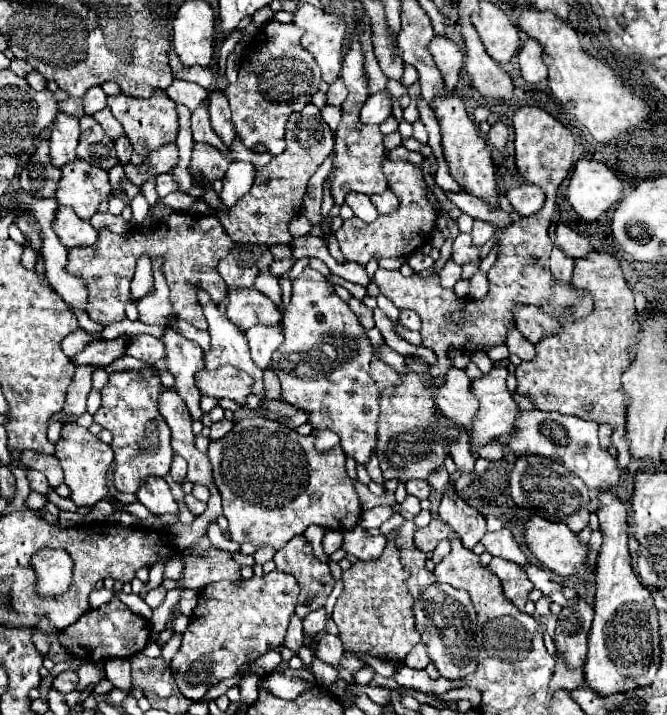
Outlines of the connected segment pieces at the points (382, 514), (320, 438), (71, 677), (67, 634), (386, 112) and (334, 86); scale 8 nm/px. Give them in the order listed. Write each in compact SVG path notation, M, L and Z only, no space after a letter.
M366 510L362 514L362 522L360 526L370 530L370 528L378 528L382 522L386 522L390 516L394 514L394 510Z
M314 430L314 436L316 436L316 450L318 452L324 452L324 446L326 446L326 450L332 446L340 446L340 438L330 430Z
M66 670L66 672L60 672L60 674L54 678L52 688L58 690L60 694L68 694L68 692L72 692L72 690L76 688L76 684L78 684L78 676L76 676L76 672Z
M114 592L112 600L108 604L84 612L84 616L80 616L80 620L76 620L76 624L70 624L68 628L64 628L64 632L56 632L62 648L82 662L104 662L104 660L110 660L110 658L132 658L134 654L142 652L146 648L150 634L152 634L150 622L146 618L134 614L126 604L122 604L120 598L118 598L118 592Z
M384 92L372 94L360 110L360 120L364 124L382 124L392 114L392 102L384 96Z
M336 80L336 82L332 82L330 84L330 90L328 90L328 104L334 104L334 106L340 106L344 100L346 100L346 96L348 96L348 88L346 88L346 84L342 84L344 80Z

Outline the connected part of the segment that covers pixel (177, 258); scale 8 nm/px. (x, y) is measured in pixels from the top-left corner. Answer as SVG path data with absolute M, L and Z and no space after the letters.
M174 212L164 222L160 222L156 228L136 228L136 230L130 230L130 232L124 232L124 234L114 234L110 232L108 228L102 228L98 230L98 242L88 246L88 248L70 248L68 252L68 272L72 272L72 276L80 276L84 282L86 282L86 288L88 288L88 316L92 320L98 320L102 322L104 326L108 324L114 324L114 322L120 322L126 318L124 314L124 306L128 302L132 302L132 296L130 296L130 282L132 282L132 276L134 276L134 270L136 270L136 260L140 256L148 256L150 260L156 260L156 258L162 258L162 274L166 276L166 282L168 282L168 288L170 288L170 302L176 306L178 304L178 316L188 320L192 326L196 328L202 328L206 330L208 328L208 322L204 320L204 312L200 308L200 302L198 302L198 290L206 290L212 294L216 294L216 290L220 290L220 298L224 298L228 294L228 286L220 280L220 274L216 272L216 264L228 256L228 252L232 250L232 238L224 232L220 220L216 216L192 216L188 212Z

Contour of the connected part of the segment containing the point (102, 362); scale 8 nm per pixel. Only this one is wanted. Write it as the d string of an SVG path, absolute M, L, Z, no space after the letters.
M118 336L118 338L106 340L102 344L90 342L90 344L86 344L86 348L82 352L78 352L78 356L74 356L70 360L74 366L90 366L92 370L106 368L110 362L124 356L126 340L128 340L128 336Z

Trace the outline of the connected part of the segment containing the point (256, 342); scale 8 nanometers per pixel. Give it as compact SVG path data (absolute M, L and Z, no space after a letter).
M258 324L256 328L250 328L246 332L246 338L250 342L252 360L260 368L266 368L270 364L274 350L278 350L278 346L284 342L284 334L280 332L280 324L276 324L276 326Z

